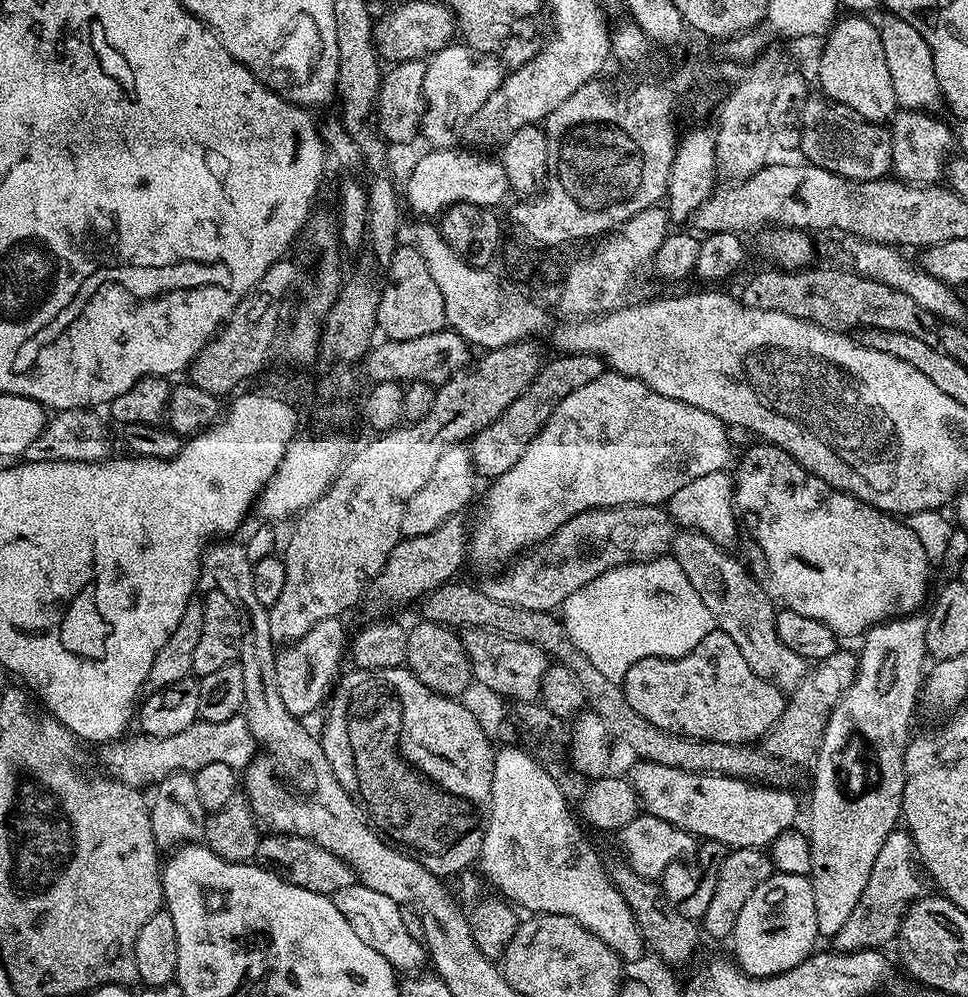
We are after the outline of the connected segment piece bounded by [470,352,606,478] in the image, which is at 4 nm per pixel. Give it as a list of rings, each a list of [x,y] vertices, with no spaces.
[[[570,352],[560,354],[543,365],[539,374],[534,378],[534,382],[490,426],[486,426],[470,441],[470,451],[472,454],[472,465],[476,468],[481,477],[495,478],[506,474],[522,454],[526,454],[526,446],[542,430],[542,426],[550,418],[550,414],[562,402],[562,398],[567,398],[569,394],[574,394],[574,390],[579,390],[581,386],[586,386],[586,382],[594,382],[606,370],[604,361],[599,360],[594,354],[589,352]]]

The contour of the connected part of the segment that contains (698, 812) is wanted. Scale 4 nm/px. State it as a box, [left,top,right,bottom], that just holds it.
[630,760,796,849]

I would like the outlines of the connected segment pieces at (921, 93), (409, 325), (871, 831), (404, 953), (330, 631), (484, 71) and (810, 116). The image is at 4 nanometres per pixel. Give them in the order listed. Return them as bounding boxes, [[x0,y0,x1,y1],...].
[[878,14,942,112],[376,246,446,340],[806,614,929,938],[331,882,426,974],[277,619,346,718],[423,42,505,149],[798,94,892,181]]

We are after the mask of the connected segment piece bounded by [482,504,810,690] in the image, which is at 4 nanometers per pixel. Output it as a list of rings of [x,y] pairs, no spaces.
[[[623,504],[617,508],[591,508],[589,512],[578,514],[574,518],[570,518],[570,522],[563,524],[548,540],[543,540],[527,554],[515,557],[503,569],[505,572],[497,580],[488,580],[482,584],[482,590],[490,598],[508,603],[510,606],[555,613],[566,602],[566,598],[570,598],[570,594],[582,590],[602,574],[615,568],[621,568],[623,564],[644,564],[647,560],[654,560],[657,556],[665,555],[671,544],[674,559],[682,566],[682,570],[694,586],[694,590],[698,590],[702,602],[706,602],[706,610],[710,610],[713,625],[719,631],[730,634],[734,646],[738,646],[738,650],[742,650],[742,658],[746,658],[746,662],[750,662],[750,670],[754,670],[754,674],[758,674],[758,678],[766,678],[766,682],[775,684],[781,690],[796,688],[810,667],[809,661],[794,654],[794,650],[790,650],[786,646],[786,642],[782,642],[782,638],[778,638],[778,630],[776,629],[777,605],[773,604],[772,600],[764,593],[760,583],[746,567],[745,561],[743,559],[740,559],[741,561],[735,560],[728,553],[727,547],[716,544],[709,536],[691,530],[678,531],[671,515],[663,507],[654,504]]]

